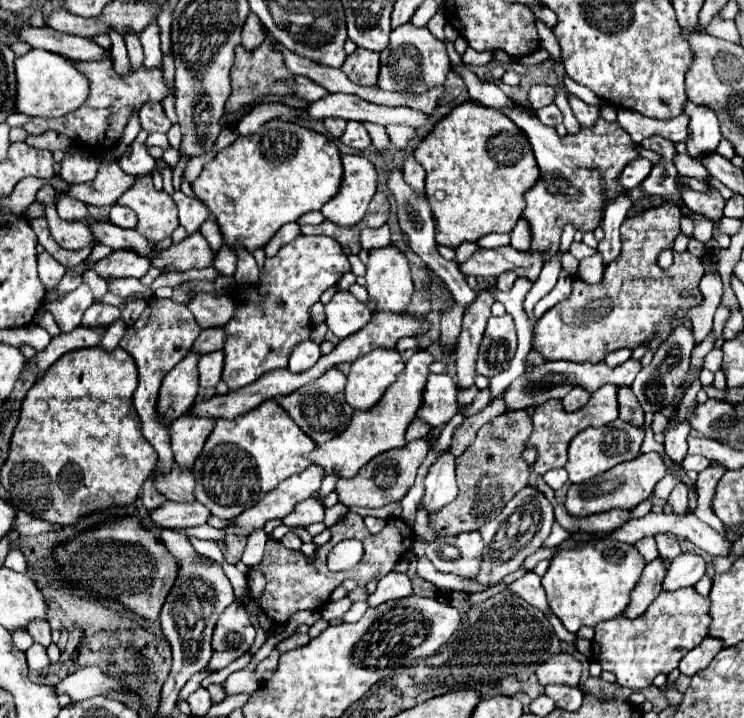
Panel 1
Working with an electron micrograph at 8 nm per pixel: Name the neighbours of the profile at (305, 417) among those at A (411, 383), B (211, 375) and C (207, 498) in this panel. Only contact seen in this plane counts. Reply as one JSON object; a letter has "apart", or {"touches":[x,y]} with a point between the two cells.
{"A":{"touches":[339,432]},"B":"apart","C":{"touches":[295,422]}}

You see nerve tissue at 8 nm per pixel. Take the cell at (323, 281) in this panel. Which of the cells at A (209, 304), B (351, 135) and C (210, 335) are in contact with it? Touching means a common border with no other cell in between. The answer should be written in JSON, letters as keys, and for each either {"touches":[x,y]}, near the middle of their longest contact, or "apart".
{"A":{"touches":[234,309]},"B":"apart","C":{"touches":[224,338]}}

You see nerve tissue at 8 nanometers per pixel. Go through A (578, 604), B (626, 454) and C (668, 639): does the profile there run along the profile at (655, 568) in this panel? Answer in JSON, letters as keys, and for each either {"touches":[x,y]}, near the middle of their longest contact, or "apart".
{"A":{"touches":[633,588]},"B":"apart","C":{"touches":[644,611]}}

